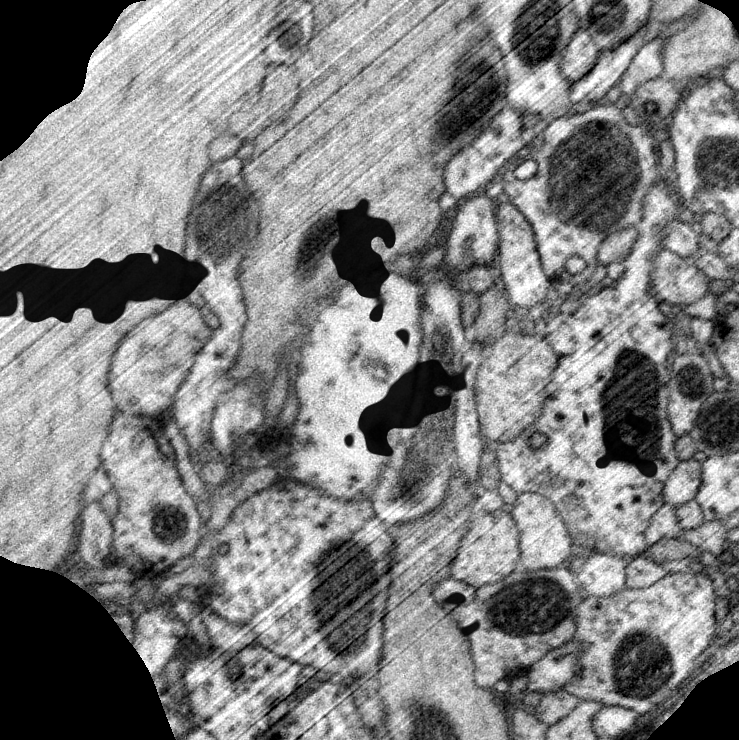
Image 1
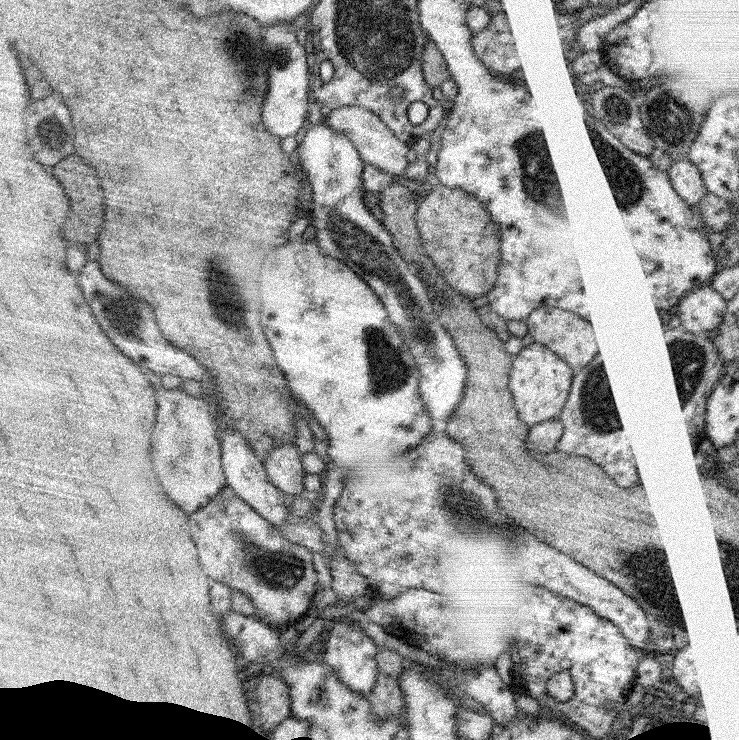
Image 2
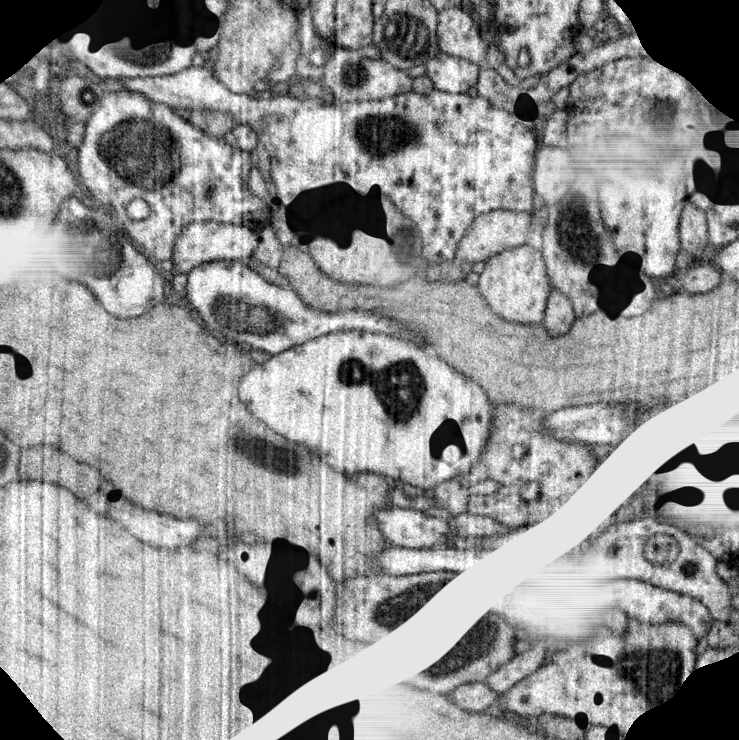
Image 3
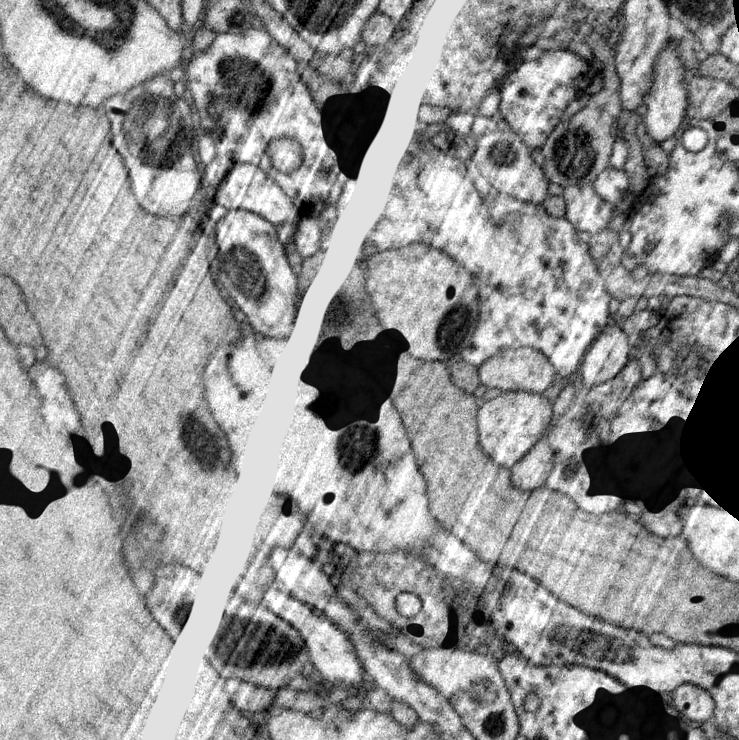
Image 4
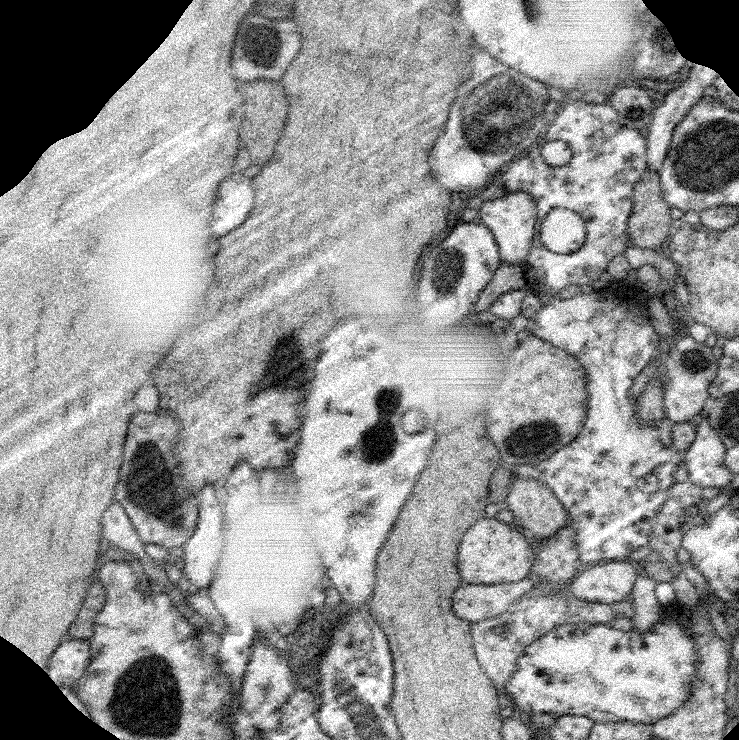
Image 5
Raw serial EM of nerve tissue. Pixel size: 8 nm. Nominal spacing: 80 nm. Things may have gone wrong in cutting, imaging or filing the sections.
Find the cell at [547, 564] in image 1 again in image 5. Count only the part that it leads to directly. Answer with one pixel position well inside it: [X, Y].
[533, 507]

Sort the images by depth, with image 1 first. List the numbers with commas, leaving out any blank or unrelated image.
1, 2, 3, 4, 5

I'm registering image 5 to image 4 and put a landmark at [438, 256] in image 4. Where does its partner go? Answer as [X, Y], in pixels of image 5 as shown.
[572, 379]

